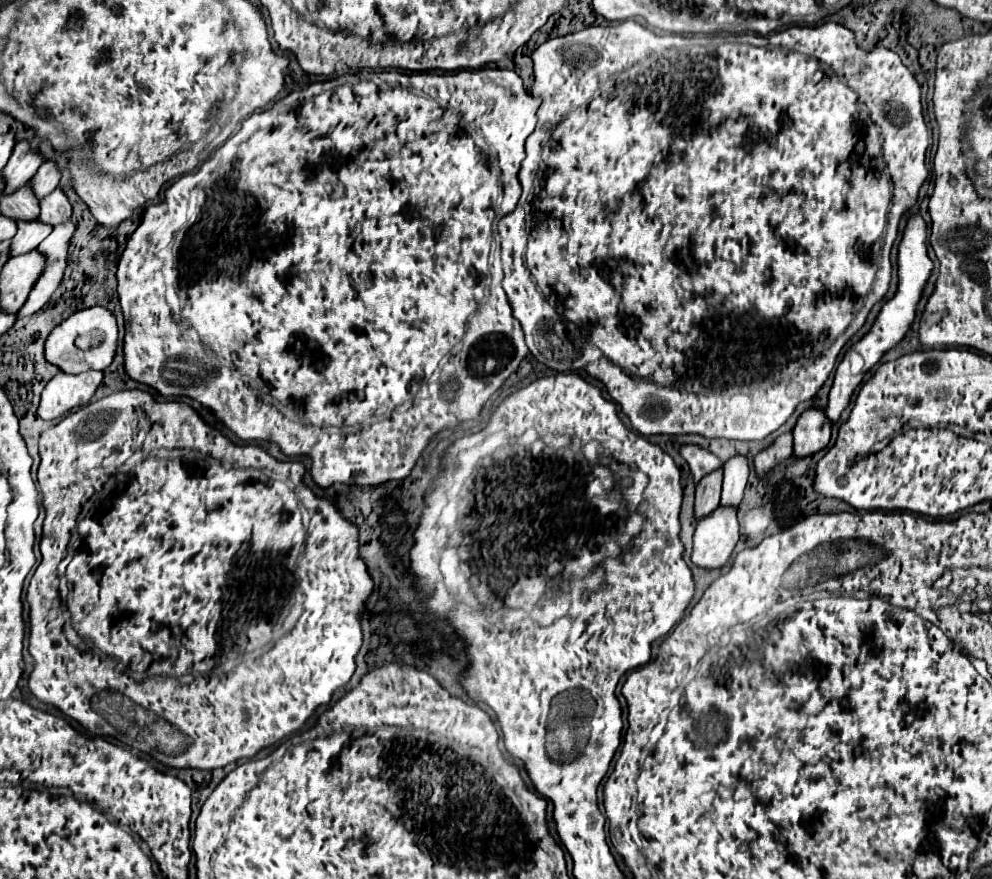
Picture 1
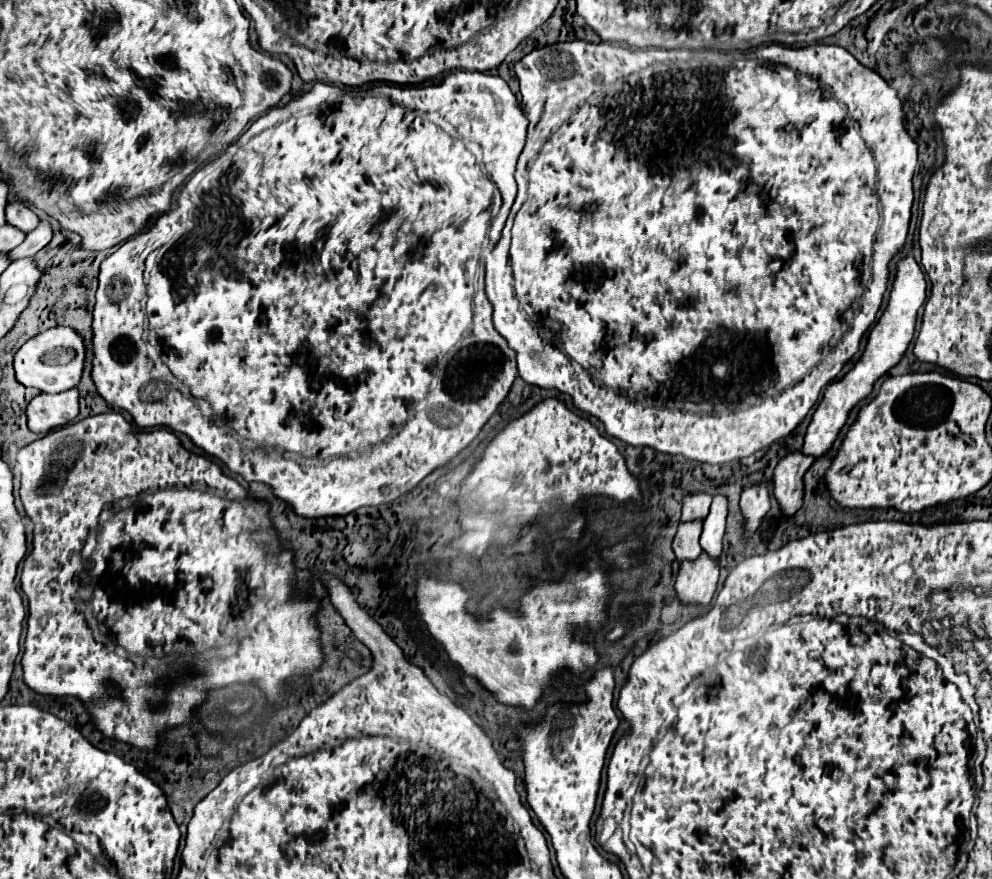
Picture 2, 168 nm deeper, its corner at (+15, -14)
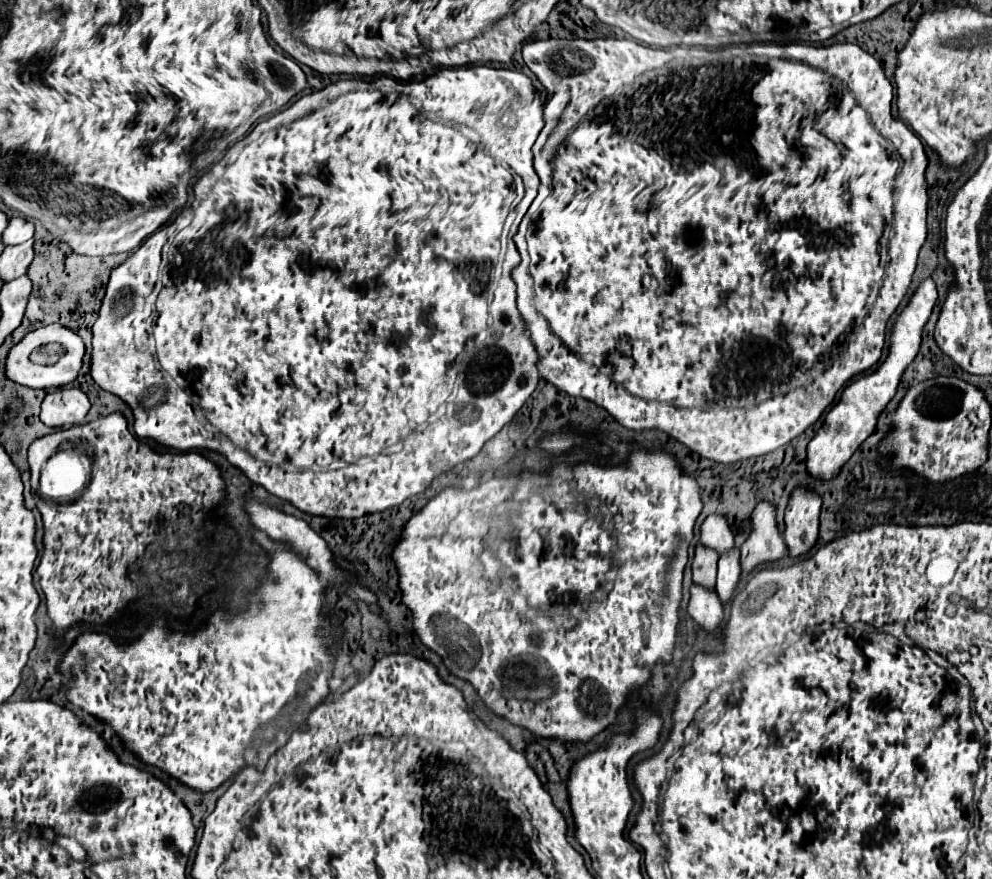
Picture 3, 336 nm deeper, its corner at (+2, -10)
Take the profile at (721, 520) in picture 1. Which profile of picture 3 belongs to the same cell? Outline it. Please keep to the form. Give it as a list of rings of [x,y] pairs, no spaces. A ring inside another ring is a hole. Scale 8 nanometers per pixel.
[[[691,587],[691,601],[689,601],[689,615],[695,623],[707,631],[717,633],[723,621],[723,605],[715,591],[705,591],[705,587]]]

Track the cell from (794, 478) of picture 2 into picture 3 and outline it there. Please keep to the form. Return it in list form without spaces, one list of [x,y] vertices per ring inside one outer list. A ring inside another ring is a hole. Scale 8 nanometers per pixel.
[[[799,489],[791,495],[789,507],[785,511],[785,545],[791,557],[801,557],[817,543],[819,537],[819,509],[821,499],[807,491]]]

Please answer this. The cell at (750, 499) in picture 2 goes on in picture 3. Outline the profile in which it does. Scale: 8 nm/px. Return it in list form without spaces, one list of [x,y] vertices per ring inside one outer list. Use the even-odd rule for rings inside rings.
[[[761,503],[757,505],[757,511],[753,511],[753,531],[741,545],[743,577],[747,577],[759,563],[779,561],[785,557],[787,547],[781,533],[777,531],[775,511],[771,503]]]

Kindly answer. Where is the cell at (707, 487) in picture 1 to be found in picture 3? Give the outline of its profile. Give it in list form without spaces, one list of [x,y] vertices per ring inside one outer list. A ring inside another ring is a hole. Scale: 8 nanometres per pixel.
[[[697,545],[695,559],[693,559],[693,583],[707,589],[715,589],[717,559],[719,555],[713,555],[713,551],[709,551],[707,547]]]

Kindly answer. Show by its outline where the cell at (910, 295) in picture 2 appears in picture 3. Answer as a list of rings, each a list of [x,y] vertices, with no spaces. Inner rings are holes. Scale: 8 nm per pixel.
[[[925,279],[915,295],[911,297],[909,305],[903,309],[899,319],[895,321],[893,335],[891,335],[891,345],[889,345],[889,355],[881,367],[877,367],[871,375],[865,375],[857,381],[853,381],[843,393],[839,403],[827,413],[821,429],[817,435],[811,439],[807,445],[807,473],[813,479],[819,481],[831,481],[833,477],[839,475],[841,467],[849,461],[849,457],[859,449],[859,445],[875,431],[877,417],[879,413],[887,407],[887,403],[893,399],[897,385],[901,381],[903,371],[909,367],[909,363],[915,359],[919,345],[921,345],[921,331],[931,315],[931,309],[937,301],[937,289],[933,279]]]

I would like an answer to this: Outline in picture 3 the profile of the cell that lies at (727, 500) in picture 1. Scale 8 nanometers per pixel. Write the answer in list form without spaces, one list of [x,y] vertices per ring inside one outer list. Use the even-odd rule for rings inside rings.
[[[739,549],[729,551],[729,555],[723,555],[719,559],[719,573],[717,573],[717,595],[723,605],[731,603],[735,589],[739,585],[739,575],[741,575],[741,565],[739,565]]]

